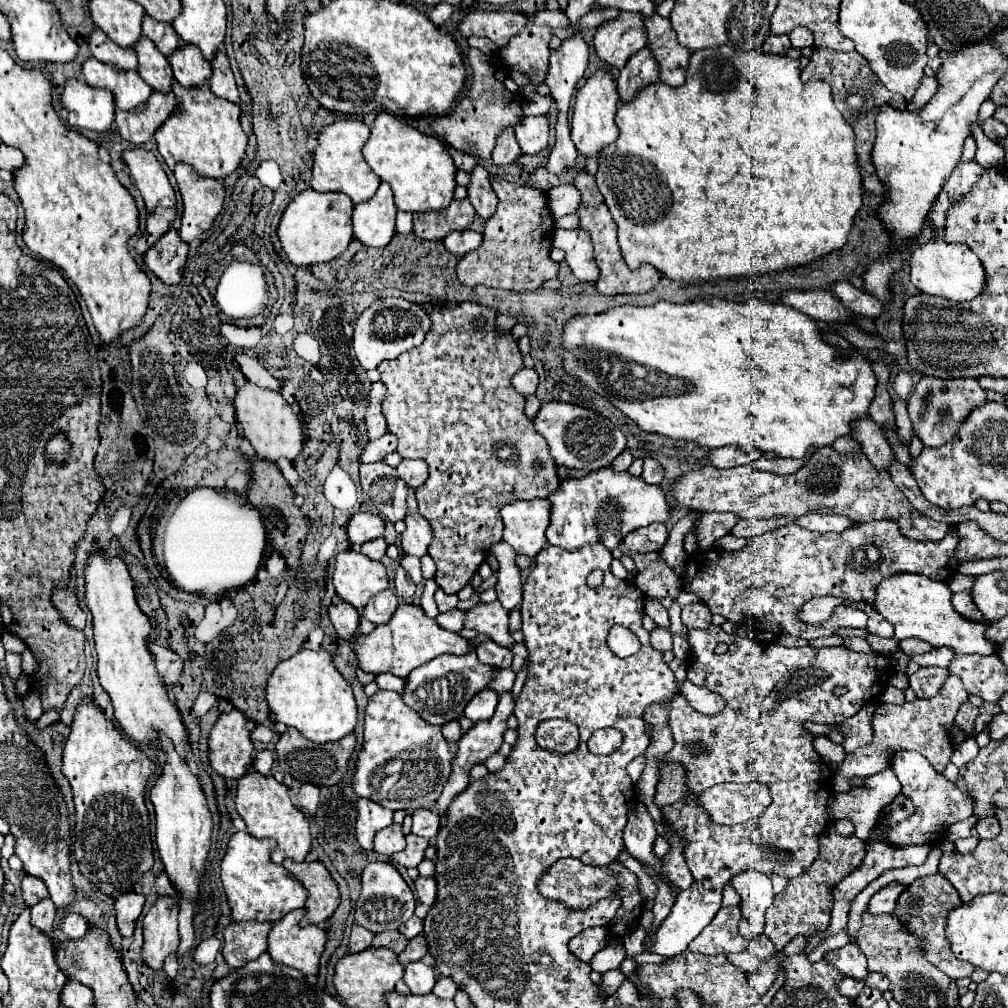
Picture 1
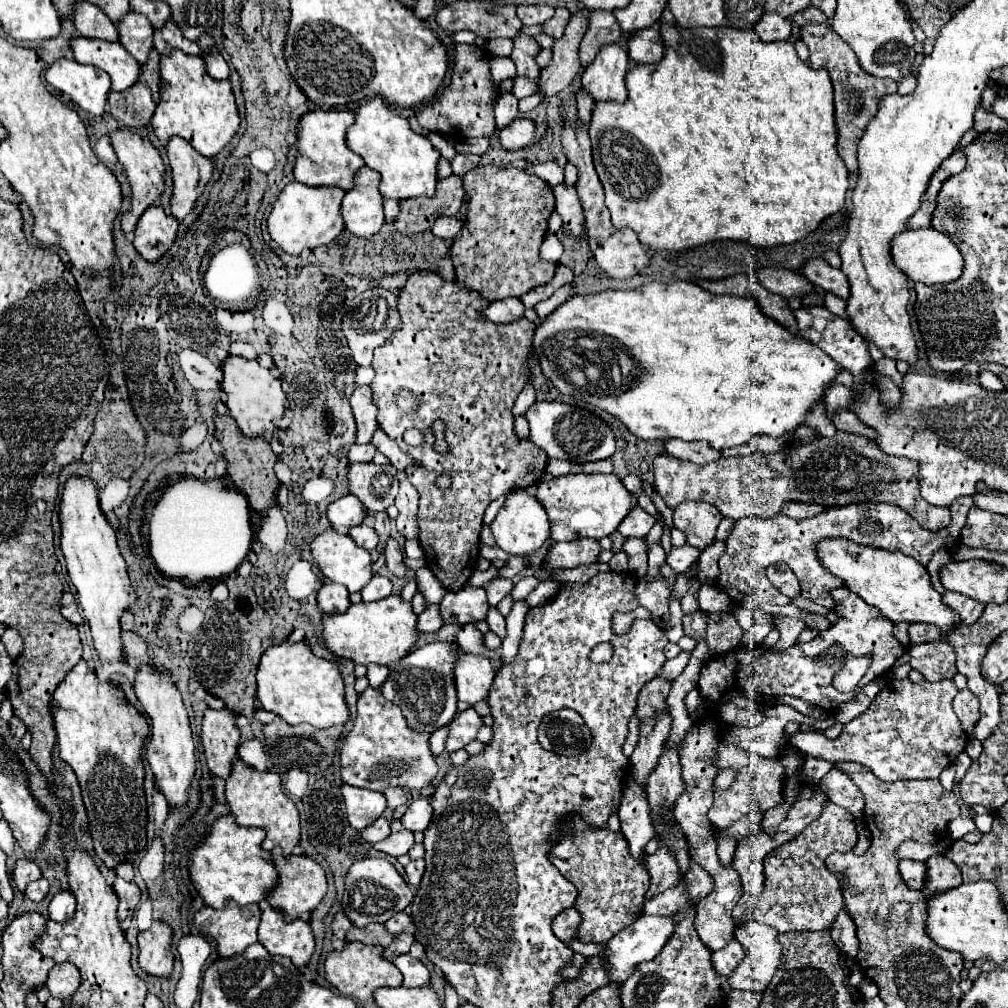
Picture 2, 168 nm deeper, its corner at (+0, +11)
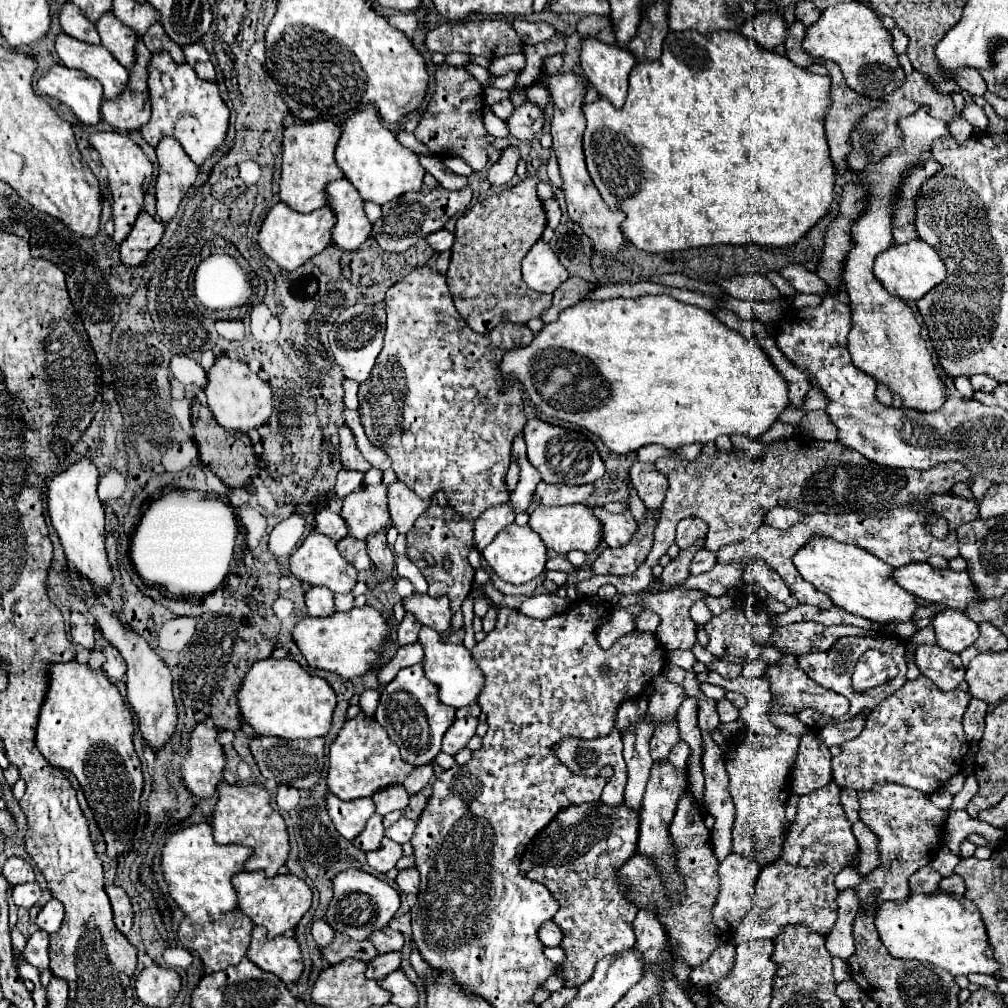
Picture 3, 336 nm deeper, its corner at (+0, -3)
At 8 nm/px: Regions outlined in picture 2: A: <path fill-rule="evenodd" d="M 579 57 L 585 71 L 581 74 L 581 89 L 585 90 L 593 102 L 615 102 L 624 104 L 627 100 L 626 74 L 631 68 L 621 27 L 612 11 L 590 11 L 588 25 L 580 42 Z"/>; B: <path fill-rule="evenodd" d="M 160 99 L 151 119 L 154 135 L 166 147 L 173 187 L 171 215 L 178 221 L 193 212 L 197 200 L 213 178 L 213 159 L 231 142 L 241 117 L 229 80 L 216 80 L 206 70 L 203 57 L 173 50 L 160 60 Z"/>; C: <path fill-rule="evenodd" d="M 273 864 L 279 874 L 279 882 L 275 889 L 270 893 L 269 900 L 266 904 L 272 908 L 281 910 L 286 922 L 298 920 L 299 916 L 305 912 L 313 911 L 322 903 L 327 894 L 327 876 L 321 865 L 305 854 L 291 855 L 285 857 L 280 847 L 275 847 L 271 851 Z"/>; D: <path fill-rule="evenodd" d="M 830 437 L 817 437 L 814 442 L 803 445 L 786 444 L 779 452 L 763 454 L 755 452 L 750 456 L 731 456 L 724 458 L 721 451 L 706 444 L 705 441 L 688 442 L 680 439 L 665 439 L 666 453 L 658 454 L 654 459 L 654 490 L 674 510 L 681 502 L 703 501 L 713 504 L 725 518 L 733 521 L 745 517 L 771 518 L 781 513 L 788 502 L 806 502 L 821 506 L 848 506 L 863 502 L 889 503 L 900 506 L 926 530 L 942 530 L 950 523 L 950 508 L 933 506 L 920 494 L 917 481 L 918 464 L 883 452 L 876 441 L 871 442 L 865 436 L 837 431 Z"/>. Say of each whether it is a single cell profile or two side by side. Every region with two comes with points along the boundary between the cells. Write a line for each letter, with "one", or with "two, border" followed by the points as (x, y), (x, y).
A: two, border (624, 44), (617, 42), (603, 45), (594, 55), (593, 61), (585, 67)
B: two, border (166, 146), (175, 135), (180, 136), (199, 153), (212, 160)
C: one
D: two, border (666, 453), (700, 464), (722, 457)

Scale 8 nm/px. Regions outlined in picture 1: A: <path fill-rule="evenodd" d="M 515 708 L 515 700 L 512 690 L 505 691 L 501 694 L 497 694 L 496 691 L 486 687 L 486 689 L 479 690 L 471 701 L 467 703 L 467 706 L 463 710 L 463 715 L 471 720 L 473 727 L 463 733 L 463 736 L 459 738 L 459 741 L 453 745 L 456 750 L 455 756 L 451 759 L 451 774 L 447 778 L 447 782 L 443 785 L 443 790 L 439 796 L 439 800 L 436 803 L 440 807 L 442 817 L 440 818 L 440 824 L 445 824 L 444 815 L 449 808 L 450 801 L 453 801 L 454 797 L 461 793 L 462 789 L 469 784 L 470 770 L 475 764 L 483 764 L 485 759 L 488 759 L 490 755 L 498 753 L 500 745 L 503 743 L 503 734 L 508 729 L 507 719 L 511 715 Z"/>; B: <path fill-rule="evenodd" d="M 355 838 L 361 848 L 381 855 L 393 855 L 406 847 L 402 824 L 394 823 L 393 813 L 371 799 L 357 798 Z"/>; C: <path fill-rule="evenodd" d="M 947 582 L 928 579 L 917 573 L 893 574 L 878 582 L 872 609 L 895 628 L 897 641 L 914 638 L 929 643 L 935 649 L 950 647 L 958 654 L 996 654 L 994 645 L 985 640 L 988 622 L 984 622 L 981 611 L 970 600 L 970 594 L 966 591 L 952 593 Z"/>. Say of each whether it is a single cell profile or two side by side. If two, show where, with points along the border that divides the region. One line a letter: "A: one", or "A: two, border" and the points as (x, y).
A: two, border (499, 694), (492, 715), (487, 719), (478, 720), (474, 724)
B: two, border (393, 822), (382, 828), (372, 838), (372, 849)
C: two, border (953, 593), (950, 597), (950, 604), (960, 616), (975, 622), (983, 622)

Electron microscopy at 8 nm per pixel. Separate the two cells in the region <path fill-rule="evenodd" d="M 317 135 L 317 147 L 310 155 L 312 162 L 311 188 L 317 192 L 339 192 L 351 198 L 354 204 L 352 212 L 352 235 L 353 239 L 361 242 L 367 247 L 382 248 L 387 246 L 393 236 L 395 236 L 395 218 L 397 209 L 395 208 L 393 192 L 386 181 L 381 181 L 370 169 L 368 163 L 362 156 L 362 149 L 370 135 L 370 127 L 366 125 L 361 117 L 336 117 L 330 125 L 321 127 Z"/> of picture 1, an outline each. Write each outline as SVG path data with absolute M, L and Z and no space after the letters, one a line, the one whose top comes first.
M336 117L330 125L321 127L317 147L310 155L312 162L311 188L317 192L339 192L351 198L353 204L369 201L382 183L362 156L362 149L370 135L370 127L361 117Z
M383 181L369 201L354 204L353 239L367 247L382 248L395 236L395 208L390 185Z

